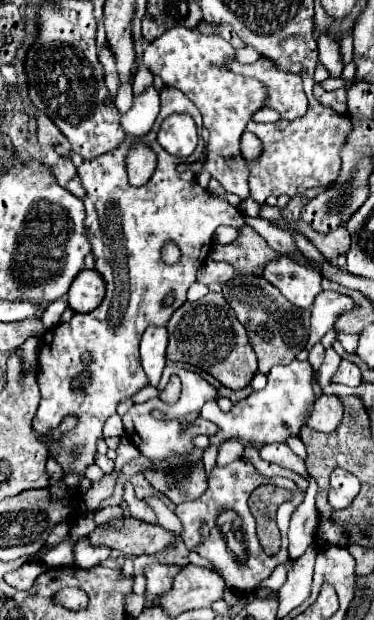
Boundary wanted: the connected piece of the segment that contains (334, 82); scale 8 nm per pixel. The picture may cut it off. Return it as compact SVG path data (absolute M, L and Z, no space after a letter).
M356 77L352 79L352 82L346 82L343 78L328 78L320 83L320 85L327 91L335 90L340 87L350 87L352 84L357 83Z

